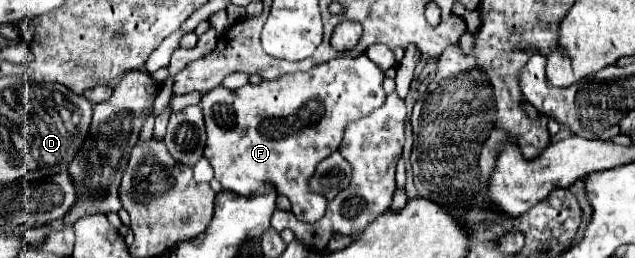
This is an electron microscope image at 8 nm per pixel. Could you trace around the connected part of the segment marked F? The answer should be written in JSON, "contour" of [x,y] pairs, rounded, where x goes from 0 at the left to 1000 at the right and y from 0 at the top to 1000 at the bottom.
{"contour":[[[578,213],[565,221],[534,221],[515,244],[496,252],[487,275],[452,283],[430,314],[411,314],[408,329],[389,322],[386,337],[367,353],[351,329],[332,345],[317,384],[317,422],[326,484],[323,609],[339,655],[339,694],[351,733],[395,756],[411,709],[430,709],[436,748],[452,756],[458,779],[458,818],[483,864],[496,864],[515,810],[515,771],[487,733],[487,694],[496,671],[502,624],[531,585],[546,477],[578,453],[584,430],[606,399],[603,353],[606,283]]]}

